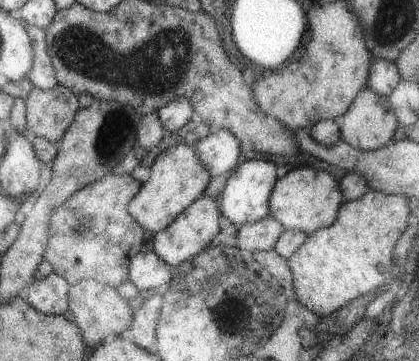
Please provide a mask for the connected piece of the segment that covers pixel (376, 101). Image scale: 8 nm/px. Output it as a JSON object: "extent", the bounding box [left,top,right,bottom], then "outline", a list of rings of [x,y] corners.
{"extent":[341,88,398,151],"outline":[[[363,88],[343,115],[341,140],[363,151],[379,149],[393,140],[398,121],[386,97]]]}

